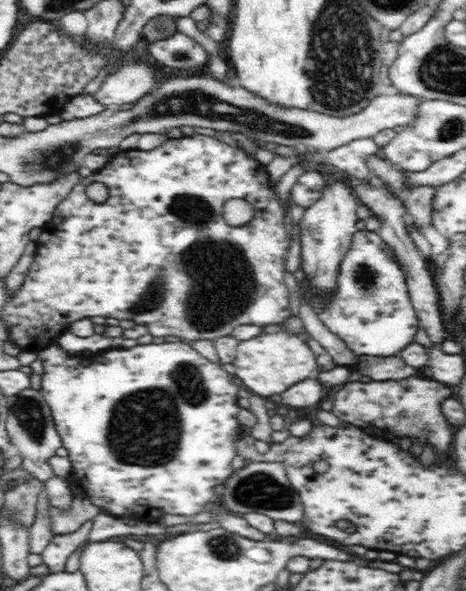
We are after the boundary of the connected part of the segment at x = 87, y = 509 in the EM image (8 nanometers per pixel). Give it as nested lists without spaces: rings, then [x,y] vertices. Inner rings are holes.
[[[76,496],[68,509],[54,508],[52,518],[54,518],[54,532],[56,534],[70,534],[76,532],[86,521],[90,521],[98,513],[102,512],[100,508],[94,506],[84,496]]]

